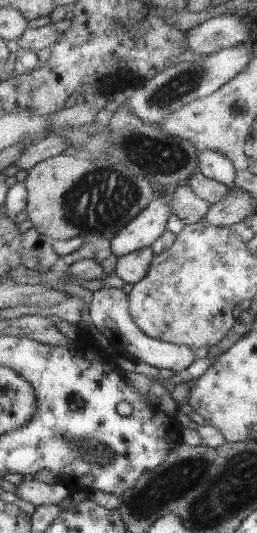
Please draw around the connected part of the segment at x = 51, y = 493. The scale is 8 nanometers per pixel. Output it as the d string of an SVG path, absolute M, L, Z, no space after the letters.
M33 479L31 481L23 481L17 486L16 494L34 506L41 506L41 504L56 504L60 506L61 502L69 497L69 490L58 482L47 484Z

